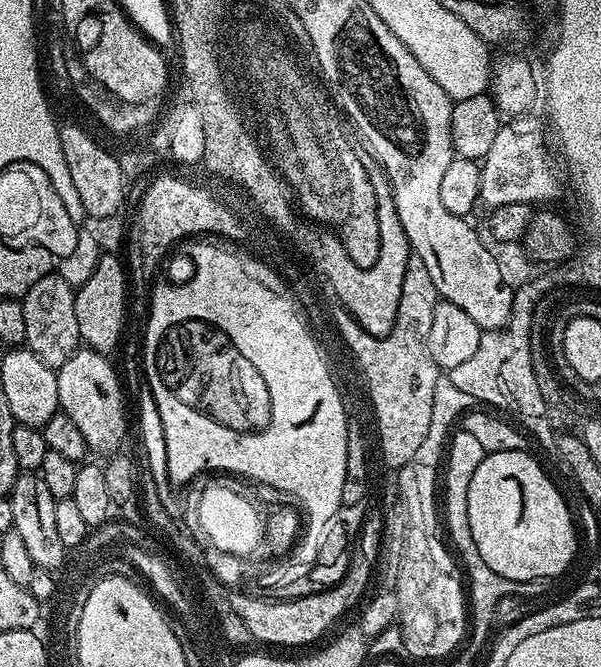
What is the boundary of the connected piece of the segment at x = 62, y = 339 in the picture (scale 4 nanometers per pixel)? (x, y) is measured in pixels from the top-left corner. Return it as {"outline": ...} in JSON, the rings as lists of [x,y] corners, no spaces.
{"outline":[[[49,274],[38,278],[34,286],[22,297],[22,318],[26,322],[24,344],[46,366],[59,370],[69,358],[81,347],[78,317],[74,314],[76,293],[58,274]]]}

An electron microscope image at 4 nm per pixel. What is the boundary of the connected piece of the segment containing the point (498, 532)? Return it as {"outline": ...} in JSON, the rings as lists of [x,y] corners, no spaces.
{"outline":[[[527,451],[490,452],[485,455],[482,466],[478,466],[478,470],[474,470],[474,478],[470,478],[468,517],[470,518],[470,534],[474,534],[474,546],[478,546],[478,554],[482,554],[482,562],[486,562],[486,566],[490,566],[494,574],[502,574],[502,578],[511,580],[537,582],[536,580],[548,580],[551,576],[560,576],[571,566],[572,559],[576,556],[576,528],[572,525],[572,516],[568,513],[568,504],[564,501],[563,494],[556,489],[555,482],[544,473],[543,466],[534,457],[528,455]]]}

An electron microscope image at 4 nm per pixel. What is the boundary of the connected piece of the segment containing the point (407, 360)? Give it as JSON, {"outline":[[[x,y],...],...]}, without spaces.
{"outline":[[[409,255],[406,278],[402,282],[402,302],[398,302],[396,329],[388,336],[371,336],[360,331],[360,344],[352,342],[359,353],[365,372],[372,383],[372,396],[380,415],[384,452],[387,460],[401,469],[416,459],[418,446],[430,430],[430,413],[434,411],[434,382],[442,375],[434,358],[428,353],[430,322],[434,322],[434,306],[438,302],[434,278],[420,256]]]}

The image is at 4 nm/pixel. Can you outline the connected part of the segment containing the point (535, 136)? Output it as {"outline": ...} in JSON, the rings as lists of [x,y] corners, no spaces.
{"outline":[[[512,118],[501,123],[498,135],[490,145],[490,151],[484,155],[480,164],[480,198],[481,205],[488,204],[489,209],[506,206],[506,202],[522,202],[523,204],[539,205],[539,200],[552,200],[560,192],[560,176],[552,165],[552,156],[544,145],[544,136],[532,124],[523,124],[520,118]]]}

